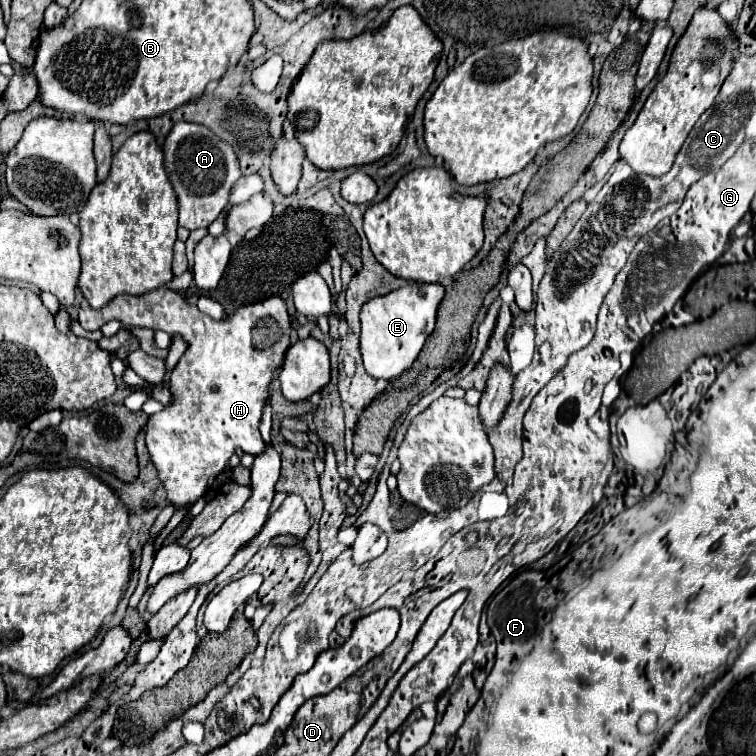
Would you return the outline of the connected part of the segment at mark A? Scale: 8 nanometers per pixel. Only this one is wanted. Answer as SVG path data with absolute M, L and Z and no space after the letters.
M176 122L164 142L164 164L178 196L180 226L188 230L208 228L228 206L230 188L240 178L238 158L224 140L194 122Z

